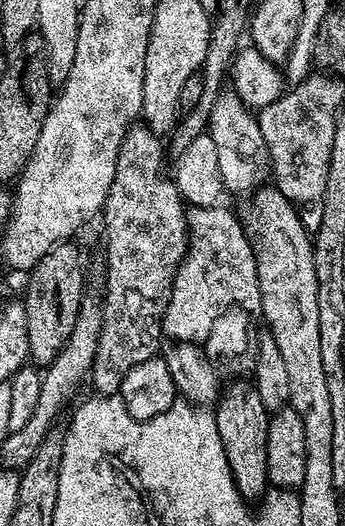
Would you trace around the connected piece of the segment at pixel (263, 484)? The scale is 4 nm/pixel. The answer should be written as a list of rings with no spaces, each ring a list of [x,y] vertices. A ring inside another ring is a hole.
[[[248,380],[233,381],[215,403],[214,413],[218,436],[222,436],[222,448],[240,497],[245,500],[263,499],[270,486],[266,472],[266,432],[270,413],[259,399],[256,387]]]

